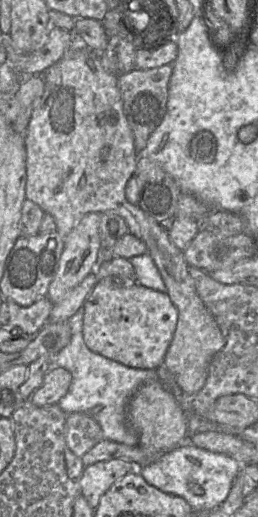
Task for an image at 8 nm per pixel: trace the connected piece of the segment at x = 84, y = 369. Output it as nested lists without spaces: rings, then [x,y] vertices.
[[[80,307],[76,314],[68,319],[71,328],[70,343],[52,357],[52,366],[65,368],[72,376],[68,392],[57,405],[67,415],[75,412],[90,415],[99,423],[103,439],[126,445],[137,445],[138,436],[127,424],[127,404],[142,384],[158,380],[156,369],[128,367],[91,351],[83,339],[83,316],[84,310]]]

